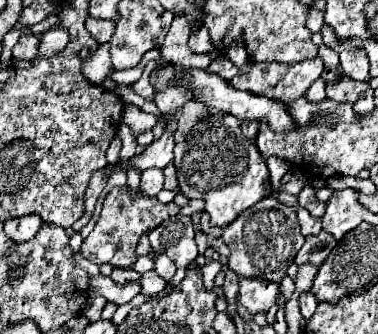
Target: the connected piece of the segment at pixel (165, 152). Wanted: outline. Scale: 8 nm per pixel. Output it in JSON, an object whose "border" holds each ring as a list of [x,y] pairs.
{"border":[[[168,125],[164,135],[158,139],[158,141],[152,141],[144,153],[140,155],[134,155],[128,165],[138,169],[140,173],[144,173],[146,169],[152,169],[152,167],[158,167],[158,169],[164,169],[168,163],[174,161],[174,139],[172,139],[172,133],[174,133],[174,125]]]}

